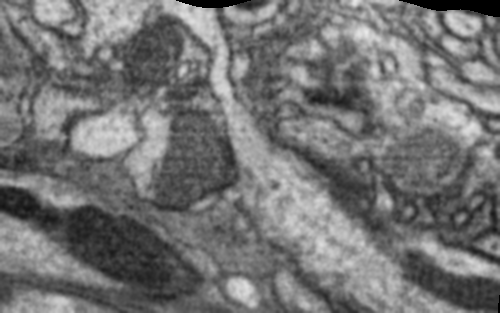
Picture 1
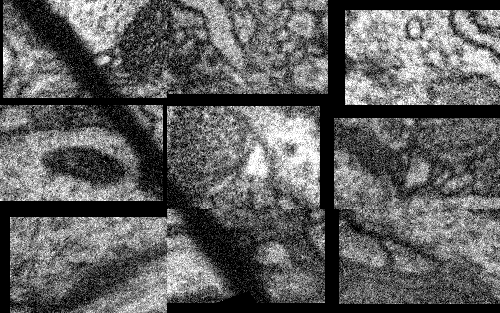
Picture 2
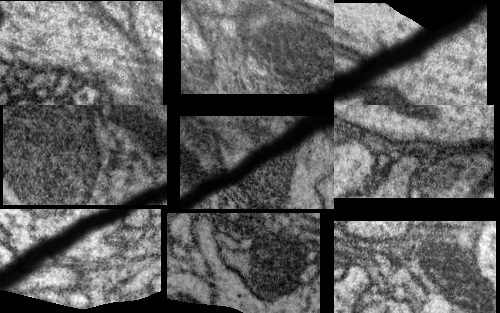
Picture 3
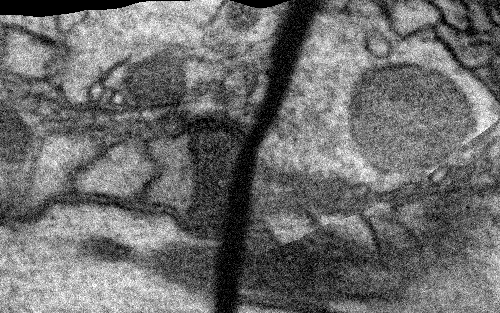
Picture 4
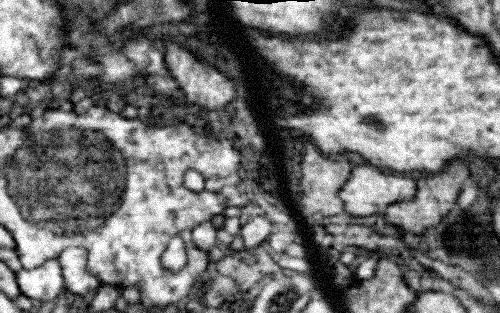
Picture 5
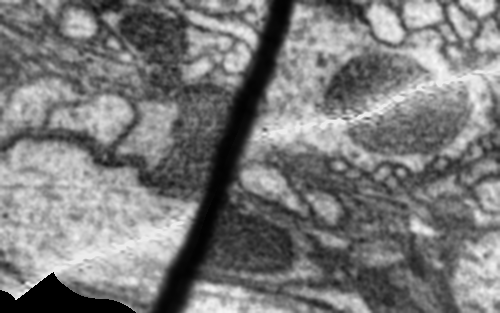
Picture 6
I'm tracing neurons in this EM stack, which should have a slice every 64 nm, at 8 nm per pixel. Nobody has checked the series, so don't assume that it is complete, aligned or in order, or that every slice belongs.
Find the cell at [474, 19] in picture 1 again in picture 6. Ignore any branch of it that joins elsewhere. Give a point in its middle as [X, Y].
[480, 3]

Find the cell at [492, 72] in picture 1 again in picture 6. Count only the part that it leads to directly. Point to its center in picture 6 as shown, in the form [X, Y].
[419, 12]

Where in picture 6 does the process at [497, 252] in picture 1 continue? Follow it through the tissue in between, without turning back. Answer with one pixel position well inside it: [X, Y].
[492, 194]

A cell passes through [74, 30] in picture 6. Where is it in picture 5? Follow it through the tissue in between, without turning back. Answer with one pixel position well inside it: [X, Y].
[365, 269]

